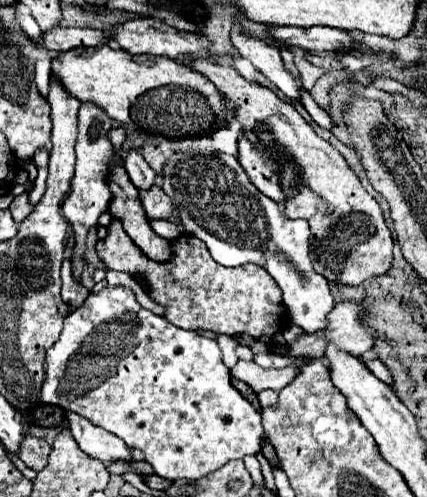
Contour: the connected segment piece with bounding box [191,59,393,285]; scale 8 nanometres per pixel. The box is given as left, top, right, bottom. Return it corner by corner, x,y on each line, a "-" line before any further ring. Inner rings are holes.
193,59
191,67
203,73
223,93
227,103
235,105
235,117
245,131
257,121
269,123
273,135
285,151
291,151
295,167
303,173
303,187
285,203
289,219
307,219
311,227
311,261
319,275
339,285
361,285
371,277
385,275
393,263
393,237
385,225
379,203
363,189
357,173
345,163
337,149
321,139
291,103
281,101
273,91
249,83
231,65
217,59

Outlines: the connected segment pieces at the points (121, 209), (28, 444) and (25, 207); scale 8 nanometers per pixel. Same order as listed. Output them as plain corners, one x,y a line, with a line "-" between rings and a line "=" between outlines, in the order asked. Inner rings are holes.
117,161
113,165
113,175
111,175
111,193
113,193
113,201
109,213
113,219
121,221
125,233
141,249
141,253
159,263
169,261
171,259
169,239
159,237
151,229
139,199
139,191
133,187
127,171
=
27,435
25,441
23,441
23,447
19,451
19,459
29,467
29,469
35,469
35,471
41,471
45,465
47,465
47,457
51,453
51,447
43,441
43,439
37,439
33,435
=
21,193
21,195
17,195
17,197
13,199
13,203
9,205
9,209
11,209
11,213
13,213
15,223
21,223
21,221
25,221
25,217
33,211
33,205
29,203
27,193

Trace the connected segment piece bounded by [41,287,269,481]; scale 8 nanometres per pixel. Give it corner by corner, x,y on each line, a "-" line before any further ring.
103,287
97,293
89,293
89,297
85,299
85,303
73,311
71,315
65,317
65,327
61,331
59,341
47,351
45,357
45,383
41,389
41,401
45,405
57,405
65,411
73,411
77,415
83,415
87,421
91,421
93,425
117,435
119,439
123,439
129,447
133,449
141,449
145,453
145,461
153,467
153,471
169,481
175,479
199,479
207,473
217,471
219,467
223,467
227,461
231,459
243,459
245,455
257,455
261,453
263,445
269,443
265,429
261,425
261,413
247,401
241,397
241,393
237,393
231,385
231,377
229,377
229,369
225,367
225,363
221,361
221,351
217,341
207,339
195,331
185,331
175,327
173,323
169,323
165,317
159,317
147,309
143,309
137,299
135,293
127,287

